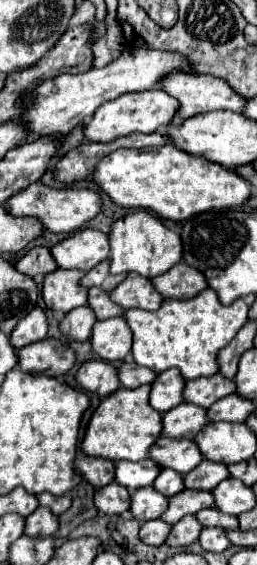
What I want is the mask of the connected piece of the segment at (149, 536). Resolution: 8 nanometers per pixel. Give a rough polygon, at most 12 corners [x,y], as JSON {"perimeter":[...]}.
{"perimeter":[[163,519],[141,525],[141,541],[163,545],[171,533],[171,525]]}

